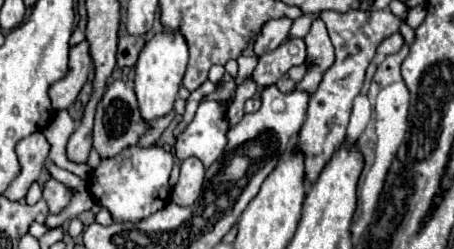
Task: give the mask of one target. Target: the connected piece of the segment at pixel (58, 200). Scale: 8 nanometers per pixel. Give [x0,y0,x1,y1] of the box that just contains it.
[44,179,74,215]

